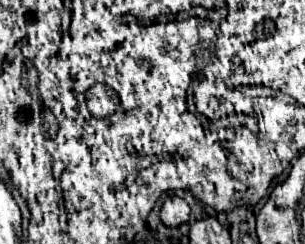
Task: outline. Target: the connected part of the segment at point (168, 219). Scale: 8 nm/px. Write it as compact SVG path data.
M172 196L168 198L164 204L162 204L162 210L160 210L160 220L166 224L166 226L180 226L184 222L188 222L188 216L190 216L190 206L186 200L178 198L178 196Z

